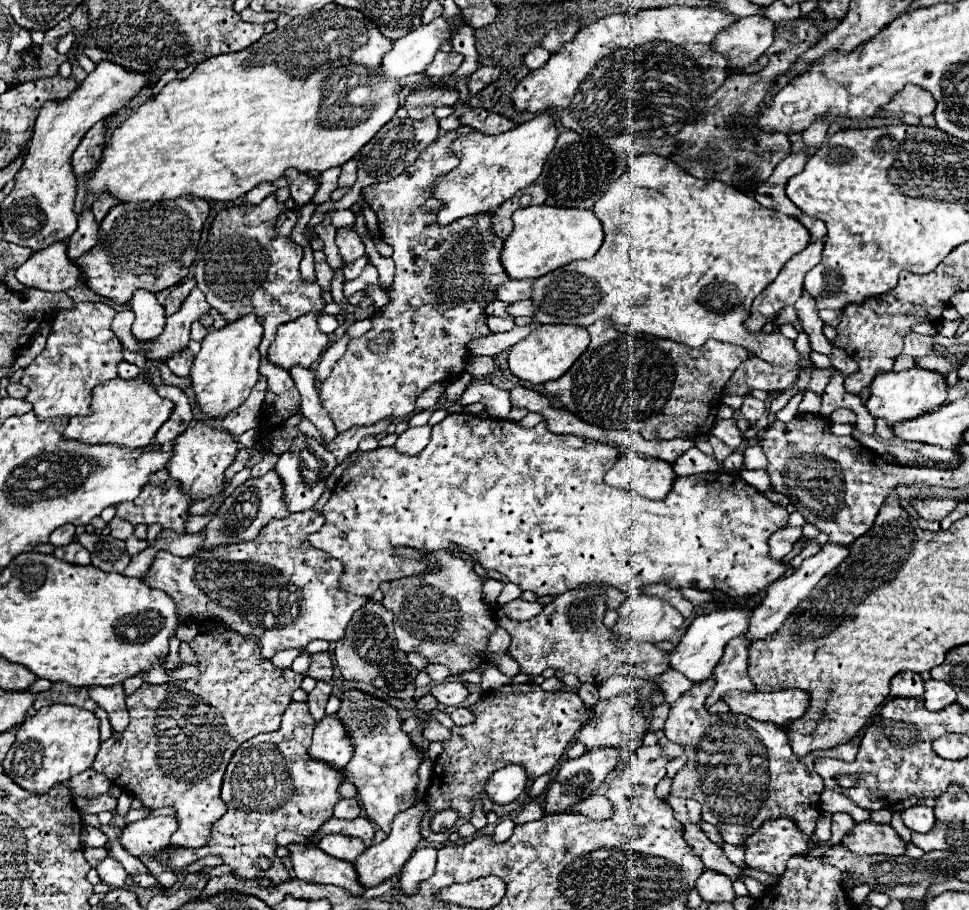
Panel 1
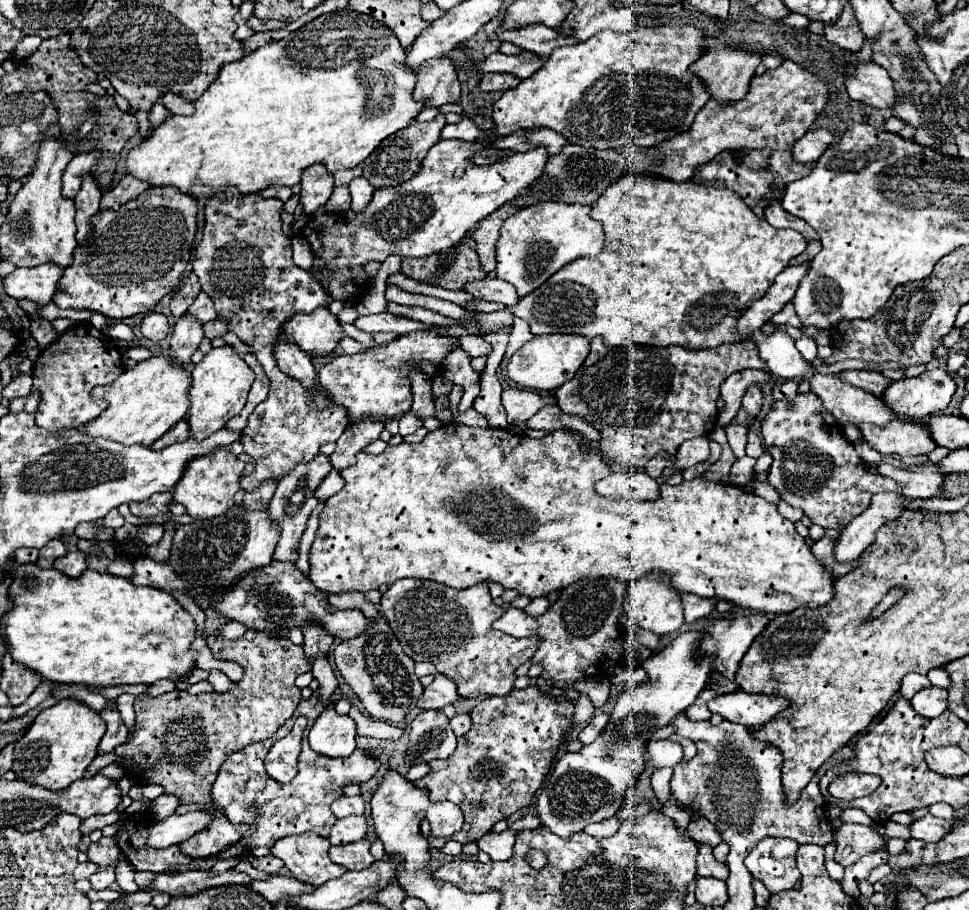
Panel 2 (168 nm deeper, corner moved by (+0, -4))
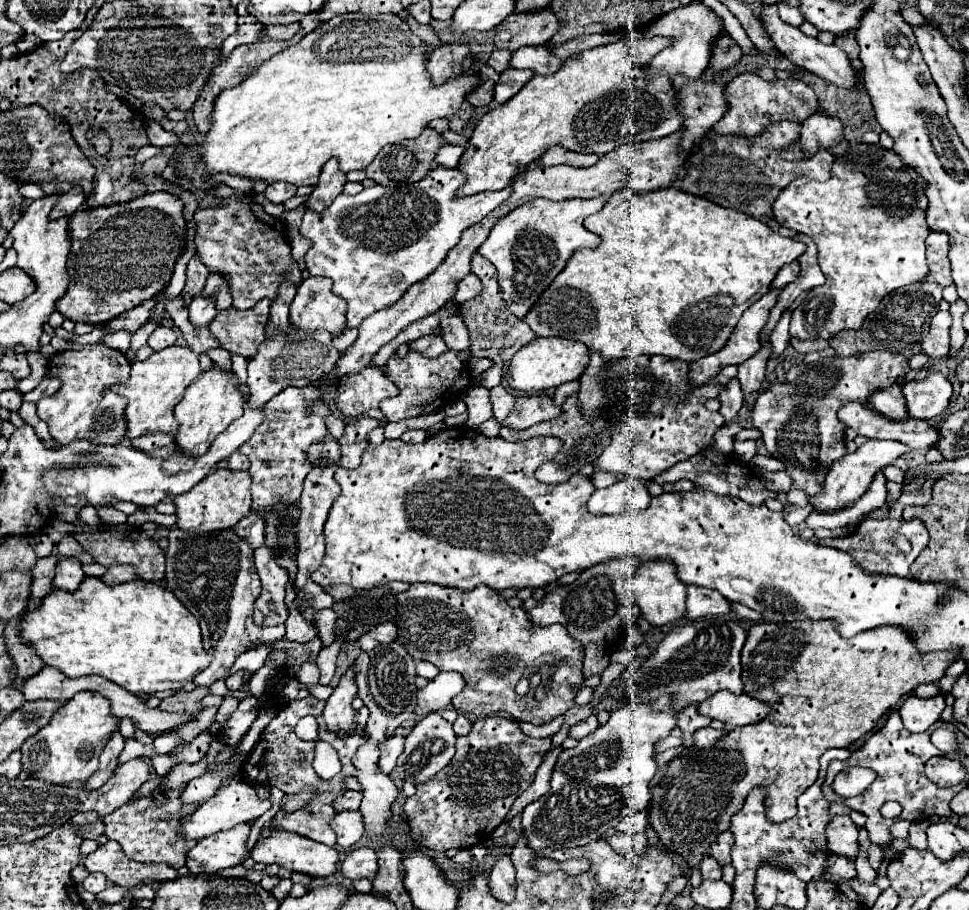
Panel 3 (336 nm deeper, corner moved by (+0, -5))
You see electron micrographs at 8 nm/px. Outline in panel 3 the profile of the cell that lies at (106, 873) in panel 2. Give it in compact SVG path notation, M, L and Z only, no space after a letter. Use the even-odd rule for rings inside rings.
M92 873L82 881L82 887L90 893L100 893L102 889L106 889L106 877L100 873Z

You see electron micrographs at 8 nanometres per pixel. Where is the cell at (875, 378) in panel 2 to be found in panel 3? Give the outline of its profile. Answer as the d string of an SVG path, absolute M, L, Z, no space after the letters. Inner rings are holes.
M892 385L884 391L876 391L870 399L870 405L886 419L890 421L902 421L908 419L908 409L906 409L906 401L904 395L900 391L900 385Z

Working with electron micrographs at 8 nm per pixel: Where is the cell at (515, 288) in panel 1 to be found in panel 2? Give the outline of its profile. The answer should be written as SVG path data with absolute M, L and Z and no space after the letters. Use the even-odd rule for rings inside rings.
M484 278L480 282L472 282L466 292L470 292L474 298L486 300L486 302L502 302L506 306L518 304L518 294L512 284L500 280L500 278Z

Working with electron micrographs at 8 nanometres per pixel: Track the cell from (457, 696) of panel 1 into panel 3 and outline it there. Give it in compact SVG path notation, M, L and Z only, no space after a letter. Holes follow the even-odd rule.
M438 673L434 679L428 681L426 687L418 689L416 695L416 709L414 713L424 717L428 713L446 709L452 701L452 697L456 697L464 687L464 679L460 677L460 673Z

